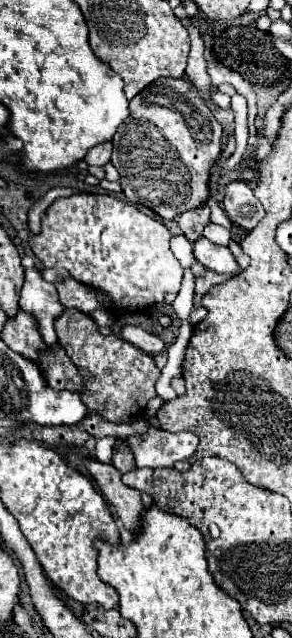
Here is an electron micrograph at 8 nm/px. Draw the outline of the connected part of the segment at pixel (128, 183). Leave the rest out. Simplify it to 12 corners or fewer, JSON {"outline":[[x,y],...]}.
{"outline":[[188,80],[134,96],[122,192],[166,220],[210,196],[220,122]]}

